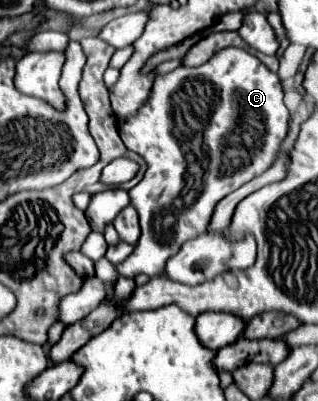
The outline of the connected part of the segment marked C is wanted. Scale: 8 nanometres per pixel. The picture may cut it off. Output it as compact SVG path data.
M223 48L201 66L179 66L177 70L159 76L147 104L139 110L139 116L127 120L121 128L121 140L147 162L147 172L143 180L129 190L131 204L139 212L141 238L135 252L117 266L119 276L133 278L141 272L147 276L163 274L165 262L179 252L183 242L207 230L215 204L231 190L237 190L263 174L275 162L279 146L287 136L287 122L289 110L283 102L279 76L241 48Z

